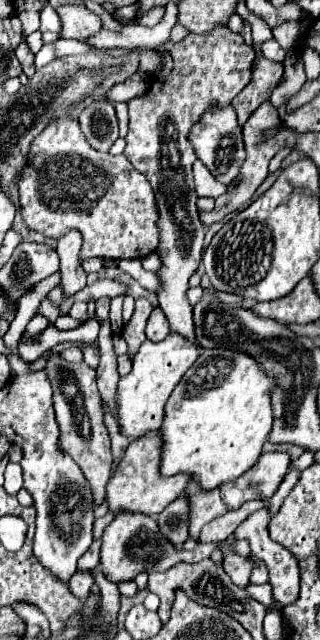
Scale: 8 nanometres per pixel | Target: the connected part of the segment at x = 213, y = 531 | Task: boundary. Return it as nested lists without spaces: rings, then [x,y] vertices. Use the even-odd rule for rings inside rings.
[[[248,501],[244,503],[240,509],[234,509],[234,511],[228,511],[226,515],[210,521],[202,533],[200,533],[200,541],[202,543],[212,543],[212,541],[224,541],[232,535],[234,527],[238,527],[238,523],[242,523],[246,517],[250,517],[254,511],[262,509],[264,507],[264,501]]]

